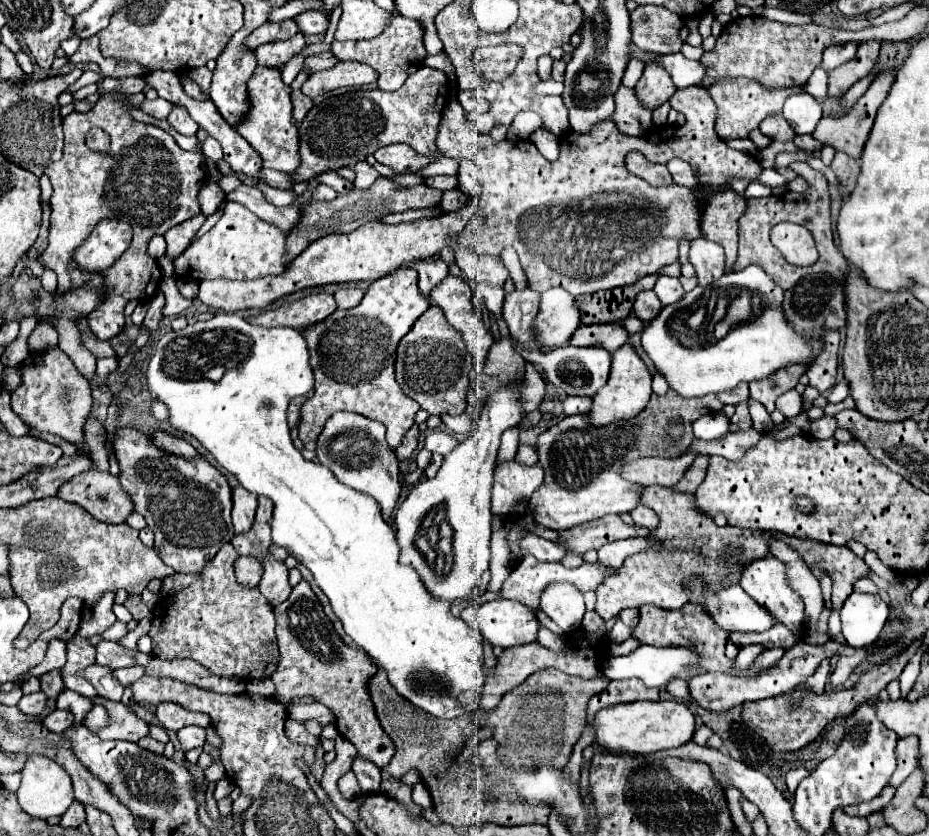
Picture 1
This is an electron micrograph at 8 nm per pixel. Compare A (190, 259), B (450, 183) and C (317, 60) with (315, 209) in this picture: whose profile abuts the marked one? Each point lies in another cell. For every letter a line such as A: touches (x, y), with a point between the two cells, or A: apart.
A: touches (286, 248)
B: touches (433, 187)
C: apart

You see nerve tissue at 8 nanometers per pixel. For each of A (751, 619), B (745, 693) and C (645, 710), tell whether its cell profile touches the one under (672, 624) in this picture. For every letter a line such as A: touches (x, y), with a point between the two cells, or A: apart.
A: touches (710, 615)
B: touches (716, 670)
C: apart

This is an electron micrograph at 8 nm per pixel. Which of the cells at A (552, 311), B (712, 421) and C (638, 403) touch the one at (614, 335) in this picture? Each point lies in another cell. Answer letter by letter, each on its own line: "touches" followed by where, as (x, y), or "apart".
A: touches (573, 333)
B: apart
C: touches (620, 346)

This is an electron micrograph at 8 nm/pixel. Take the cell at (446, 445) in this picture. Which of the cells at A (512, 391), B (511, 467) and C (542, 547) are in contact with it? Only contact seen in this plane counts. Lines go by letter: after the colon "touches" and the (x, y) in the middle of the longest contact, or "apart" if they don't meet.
A: touches (454, 448)
B: apart
C: apart

